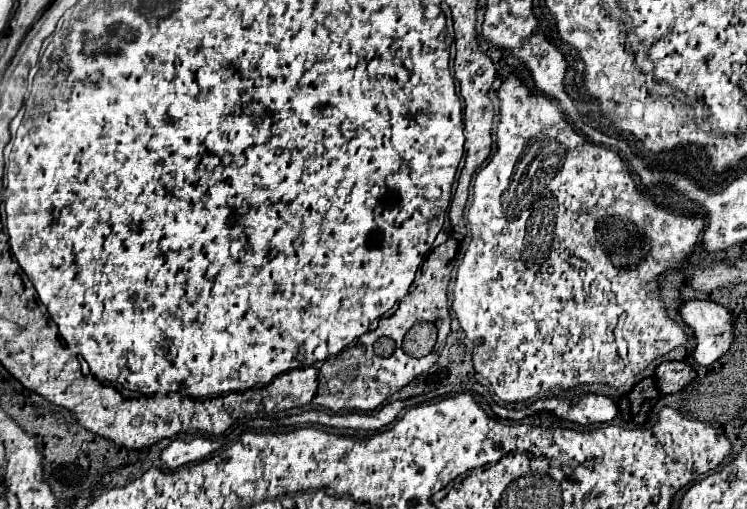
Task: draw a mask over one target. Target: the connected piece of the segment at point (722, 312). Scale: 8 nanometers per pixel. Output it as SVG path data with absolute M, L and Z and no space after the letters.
M679 300L679 316L693 330L697 344L691 352L701 366L713 364L731 346L731 314L711 300Z

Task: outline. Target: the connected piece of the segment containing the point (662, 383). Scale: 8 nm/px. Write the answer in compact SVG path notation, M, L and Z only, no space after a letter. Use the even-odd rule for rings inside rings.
M663 362L655 368L657 390L663 394L671 394L685 388L693 378L695 372L685 362Z

